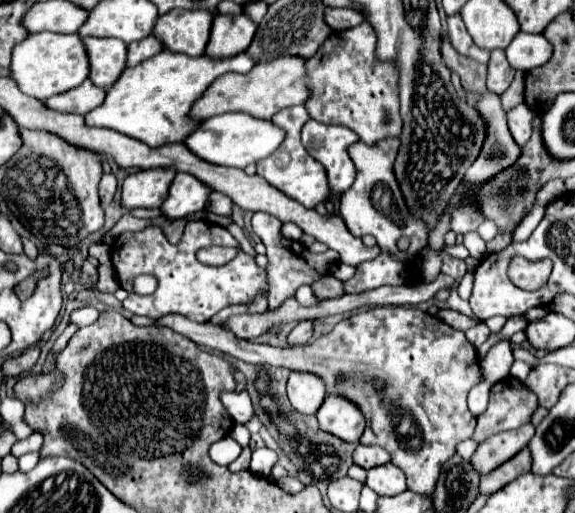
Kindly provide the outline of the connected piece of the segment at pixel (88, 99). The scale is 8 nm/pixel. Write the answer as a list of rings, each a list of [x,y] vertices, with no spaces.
[[[91,79],[83,81],[83,85],[67,91],[67,93],[59,93],[59,97],[51,97],[47,99],[47,105],[51,105],[51,109],[63,109],[63,113],[83,113],[87,115],[89,111],[93,111],[95,107],[99,107],[105,101],[105,89],[93,85]]]

